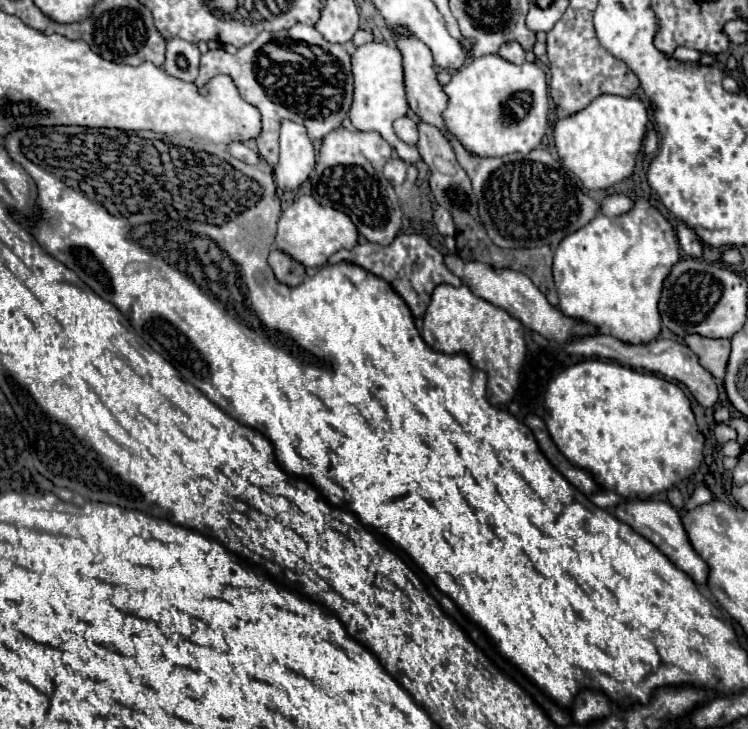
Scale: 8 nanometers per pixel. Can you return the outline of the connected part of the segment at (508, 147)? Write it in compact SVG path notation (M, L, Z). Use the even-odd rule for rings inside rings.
M480 56L472 58L470 64L462 66L452 74L452 80L444 86L448 96L448 106L442 112L446 130L456 136L456 140L472 154L480 158L500 158L512 152L528 154L540 146L540 140L548 128L548 86L546 74L530 62L520 66L500 60L500 56Z

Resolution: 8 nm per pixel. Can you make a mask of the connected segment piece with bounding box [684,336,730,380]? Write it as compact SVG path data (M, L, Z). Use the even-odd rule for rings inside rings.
M686 336L684 342L700 356L700 364L712 372L718 380L726 374L726 364L730 356L730 340L712 340L702 336Z

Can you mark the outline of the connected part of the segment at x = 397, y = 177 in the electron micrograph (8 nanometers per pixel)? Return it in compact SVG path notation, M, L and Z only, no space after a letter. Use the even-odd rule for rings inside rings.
M392 158L384 166L384 176L390 180L392 186L400 186L406 180L406 162L400 158Z

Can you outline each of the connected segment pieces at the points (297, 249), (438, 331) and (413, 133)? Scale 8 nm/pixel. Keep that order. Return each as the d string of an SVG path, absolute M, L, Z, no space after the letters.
M302 194L294 200L290 208L286 208L278 222L276 248L284 248L294 260L300 260L306 268L318 268L328 262L332 254L342 248L354 248L358 244L358 230L348 214L318 204L312 196Z
M438 284L430 296L430 304L424 314L422 336L438 352L466 352L472 366L488 374L486 396L494 406L512 400L526 356L526 342L524 326L506 310L486 302L484 298L478 298L466 284L462 284L460 288Z
M402 116L394 122L394 132L400 140L404 140L406 144L416 144L418 140L418 128L416 122L410 116Z

